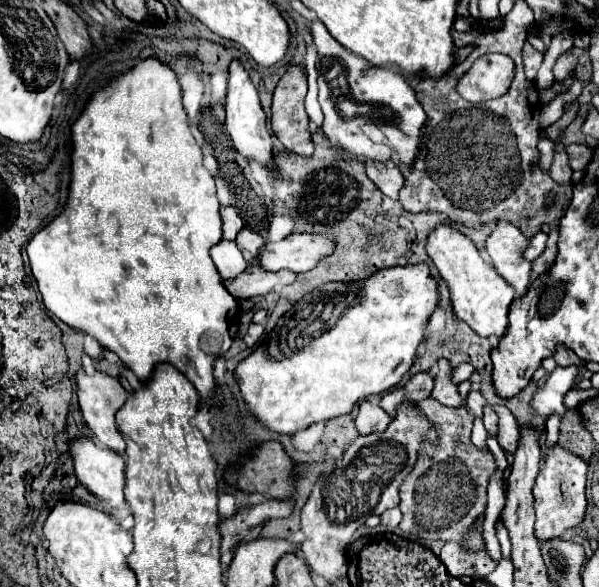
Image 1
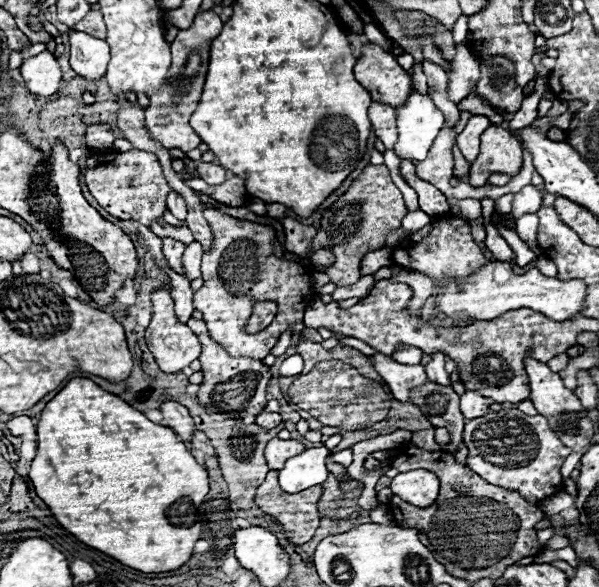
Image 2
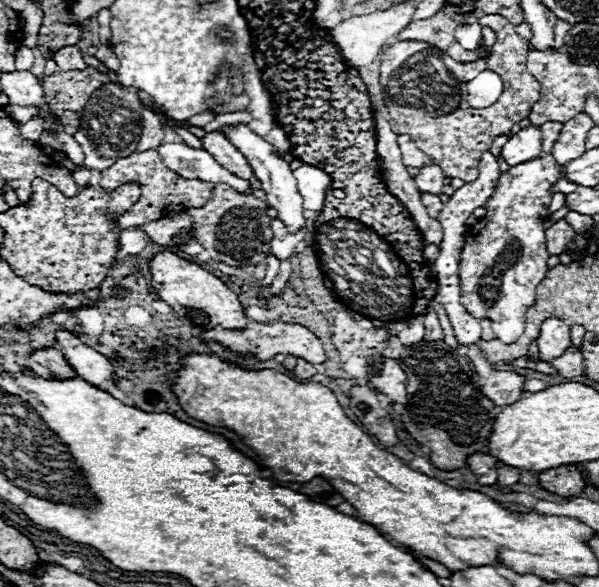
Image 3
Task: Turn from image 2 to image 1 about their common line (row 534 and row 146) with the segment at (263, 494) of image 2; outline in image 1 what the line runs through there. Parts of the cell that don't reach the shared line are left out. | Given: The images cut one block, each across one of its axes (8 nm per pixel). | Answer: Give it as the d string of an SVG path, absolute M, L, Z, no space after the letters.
M290 68L278 82L272 98L272 132L292 152L310 156L314 144L308 132L304 96L308 84L302 68Z

